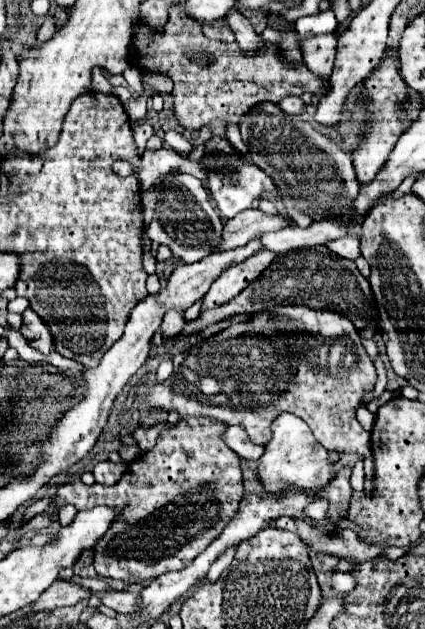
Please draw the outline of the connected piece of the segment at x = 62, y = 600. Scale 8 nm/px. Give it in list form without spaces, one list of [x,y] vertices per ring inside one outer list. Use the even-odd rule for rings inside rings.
[[[55,581],[45,593],[43,597],[39,597],[33,607],[31,613],[39,613],[39,611],[51,611],[55,607],[63,607],[63,605],[75,605],[79,603],[83,597],[87,597],[87,591],[81,585],[75,583],[67,583],[67,581]]]

